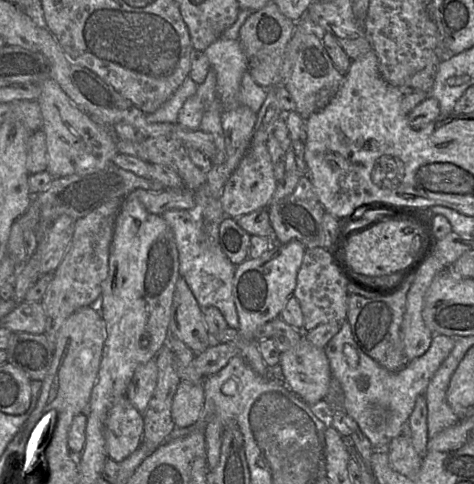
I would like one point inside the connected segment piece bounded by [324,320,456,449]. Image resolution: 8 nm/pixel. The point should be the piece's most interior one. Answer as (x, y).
(380, 410)

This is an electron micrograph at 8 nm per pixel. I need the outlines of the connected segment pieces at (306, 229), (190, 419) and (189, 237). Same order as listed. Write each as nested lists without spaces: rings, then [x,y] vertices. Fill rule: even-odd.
[[[301,176],[295,190],[290,195],[276,203],[270,203],[267,209],[273,229],[273,238],[277,243],[286,244],[297,240],[306,248],[322,247],[322,219],[326,211],[308,176]]]
[[[181,381],[172,402],[172,420],[176,427],[195,424],[205,404],[203,384]]]
[[[197,207],[169,210],[162,216],[174,233],[179,253],[180,276],[186,280],[200,307],[216,307],[222,313],[229,327],[238,328],[239,318],[232,288],[236,266],[204,232],[203,218]]]

